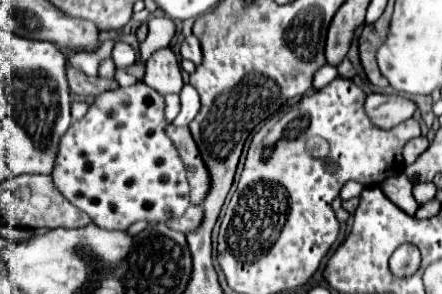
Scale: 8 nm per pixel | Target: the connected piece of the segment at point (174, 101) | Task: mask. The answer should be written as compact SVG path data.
M165 96L165 122L171 124L179 114L179 96Z

